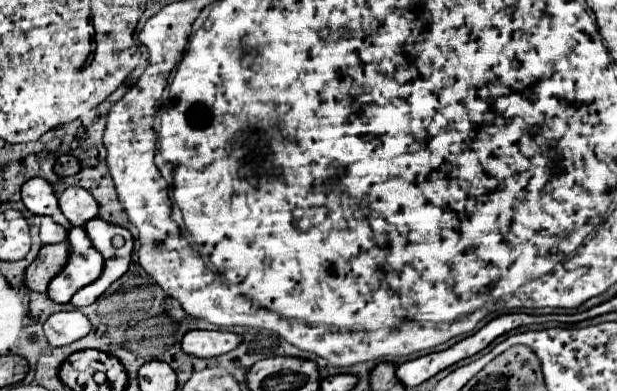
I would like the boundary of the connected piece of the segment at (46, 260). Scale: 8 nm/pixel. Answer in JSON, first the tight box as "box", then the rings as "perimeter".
{"box":[24,241,68,293],"perimeter":[[[66,241],[58,243],[58,245],[42,245],[38,257],[26,269],[24,285],[28,289],[44,293],[50,279],[66,265],[66,259],[68,259],[68,243]]]}

